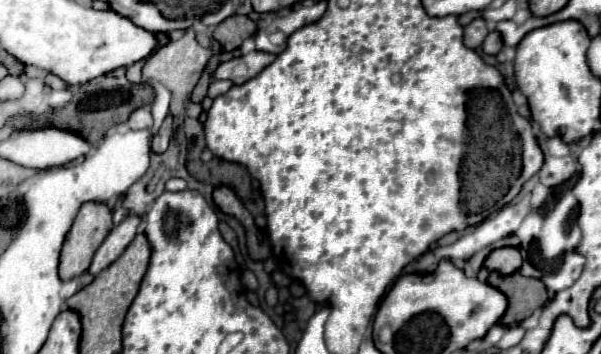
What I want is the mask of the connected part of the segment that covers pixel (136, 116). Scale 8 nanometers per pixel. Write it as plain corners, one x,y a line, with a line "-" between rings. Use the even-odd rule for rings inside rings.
143,105
143,107
135,109
127,119
129,129
147,129
147,127
151,127
151,123
153,123
153,119
151,119
149,105

